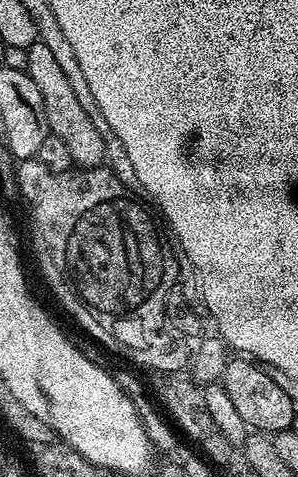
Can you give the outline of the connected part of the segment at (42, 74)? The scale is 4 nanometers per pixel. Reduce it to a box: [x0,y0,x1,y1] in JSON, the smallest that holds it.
[26,41,105,168]

